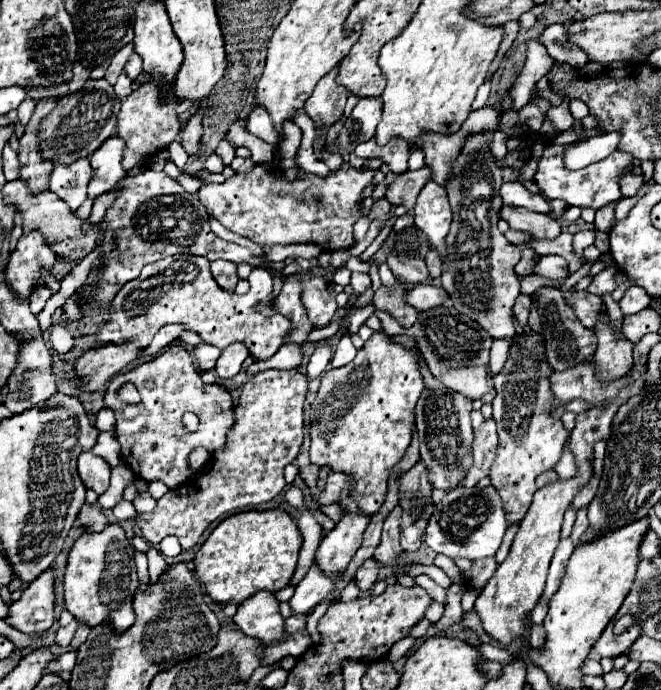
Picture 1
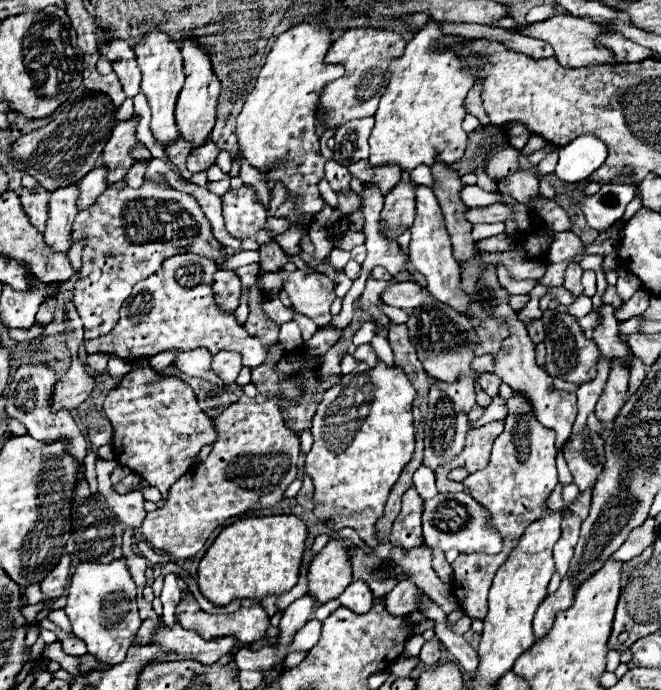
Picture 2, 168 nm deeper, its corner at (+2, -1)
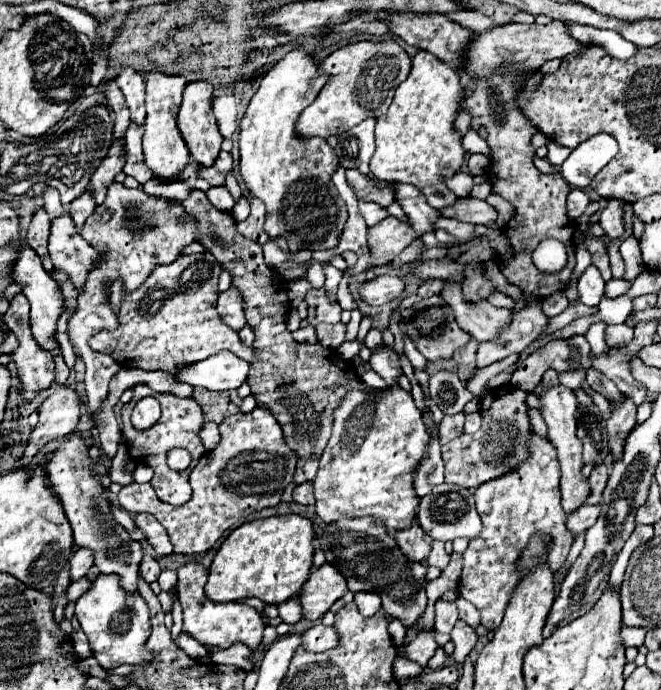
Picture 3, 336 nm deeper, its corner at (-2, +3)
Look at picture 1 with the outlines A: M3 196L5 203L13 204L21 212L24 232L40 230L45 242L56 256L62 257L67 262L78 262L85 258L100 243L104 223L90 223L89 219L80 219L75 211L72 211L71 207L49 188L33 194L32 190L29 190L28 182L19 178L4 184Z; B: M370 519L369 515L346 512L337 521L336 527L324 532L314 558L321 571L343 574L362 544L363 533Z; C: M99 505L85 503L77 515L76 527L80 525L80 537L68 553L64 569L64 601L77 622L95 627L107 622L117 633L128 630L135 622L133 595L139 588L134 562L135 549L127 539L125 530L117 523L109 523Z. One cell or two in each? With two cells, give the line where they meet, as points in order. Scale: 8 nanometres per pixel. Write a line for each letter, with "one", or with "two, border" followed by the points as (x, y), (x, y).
A: one
B: one
C: two, border (109, 523), (98, 531), (82, 530)

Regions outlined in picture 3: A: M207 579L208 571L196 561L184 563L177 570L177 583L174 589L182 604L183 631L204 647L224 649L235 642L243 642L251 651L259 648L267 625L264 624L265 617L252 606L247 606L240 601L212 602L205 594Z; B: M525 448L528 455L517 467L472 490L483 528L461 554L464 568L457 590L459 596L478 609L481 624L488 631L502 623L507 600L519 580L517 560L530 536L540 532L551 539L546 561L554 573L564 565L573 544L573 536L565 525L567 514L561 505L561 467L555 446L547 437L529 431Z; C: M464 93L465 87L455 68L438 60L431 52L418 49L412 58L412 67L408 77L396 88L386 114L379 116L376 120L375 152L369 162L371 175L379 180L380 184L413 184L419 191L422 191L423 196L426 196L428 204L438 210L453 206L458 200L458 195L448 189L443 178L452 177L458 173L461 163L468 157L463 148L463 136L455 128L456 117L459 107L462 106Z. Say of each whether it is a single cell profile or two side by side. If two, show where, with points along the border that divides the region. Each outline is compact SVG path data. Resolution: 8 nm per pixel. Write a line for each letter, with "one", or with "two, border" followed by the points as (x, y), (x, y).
A: one
B: one
C: one

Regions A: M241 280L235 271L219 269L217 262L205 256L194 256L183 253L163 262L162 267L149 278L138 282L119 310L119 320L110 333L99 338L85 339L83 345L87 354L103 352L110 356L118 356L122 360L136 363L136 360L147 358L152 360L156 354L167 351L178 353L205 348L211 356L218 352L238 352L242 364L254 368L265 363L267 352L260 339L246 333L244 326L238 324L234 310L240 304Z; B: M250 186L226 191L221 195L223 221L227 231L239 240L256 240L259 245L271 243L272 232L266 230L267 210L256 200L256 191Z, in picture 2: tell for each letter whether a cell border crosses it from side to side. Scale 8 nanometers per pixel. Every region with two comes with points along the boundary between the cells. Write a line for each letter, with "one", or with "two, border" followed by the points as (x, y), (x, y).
A: two, border (218, 268), (212, 276), (213, 300), (222, 311), (233, 313)
B: one

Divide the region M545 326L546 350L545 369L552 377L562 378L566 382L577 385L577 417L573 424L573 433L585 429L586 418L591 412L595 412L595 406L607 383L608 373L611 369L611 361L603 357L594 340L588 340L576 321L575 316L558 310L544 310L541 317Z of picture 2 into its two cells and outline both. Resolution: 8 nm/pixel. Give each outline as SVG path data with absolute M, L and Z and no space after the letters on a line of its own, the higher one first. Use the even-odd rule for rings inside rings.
M548 309L543 311L541 318L546 331L546 339L543 342L547 352L546 372L552 377L562 378L562 380L573 383L577 387L594 380L597 375L598 357L601 355L600 349L593 339L586 338L575 316Z
M600 355L597 361L597 375L591 382L581 384L576 389L577 395L577 417L573 424L573 433L581 432L585 429L586 418L591 412L595 412L595 406L607 383L608 373L611 369L611 361Z

